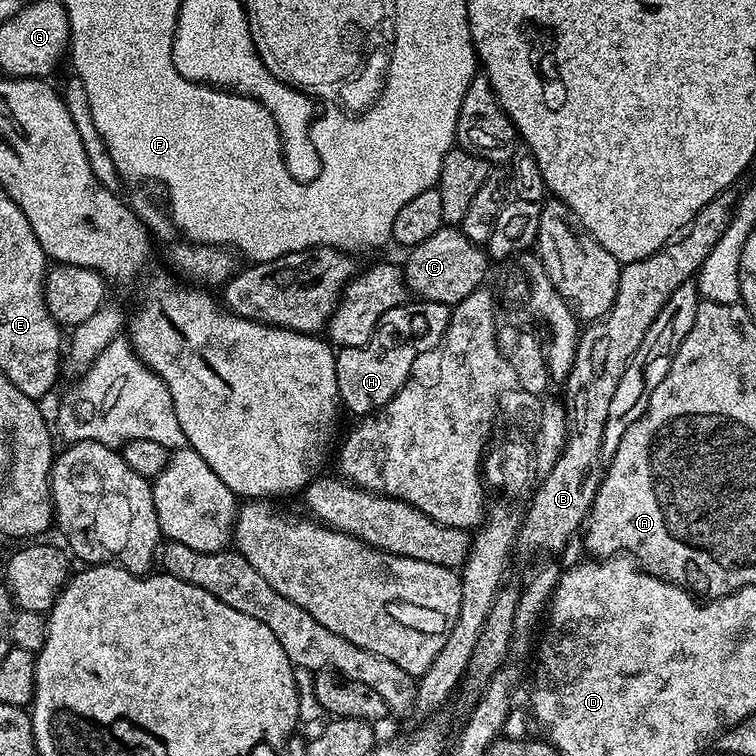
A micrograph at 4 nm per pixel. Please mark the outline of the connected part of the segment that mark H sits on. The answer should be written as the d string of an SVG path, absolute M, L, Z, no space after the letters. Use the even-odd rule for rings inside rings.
M413 299L407 304L399 304L394 310L386 310L372 331L366 346L341 348L336 352L336 373L338 374L338 394L341 405L353 412L353 417L371 416L398 390L409 383L412 367L423 352L437 347L444 339L444 331L452 317L452 308L446 304L429 300Z

